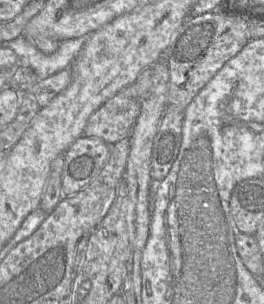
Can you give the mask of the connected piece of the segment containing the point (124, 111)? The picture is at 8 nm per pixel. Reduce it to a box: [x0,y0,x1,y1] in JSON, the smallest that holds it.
[84,84,141,146]

